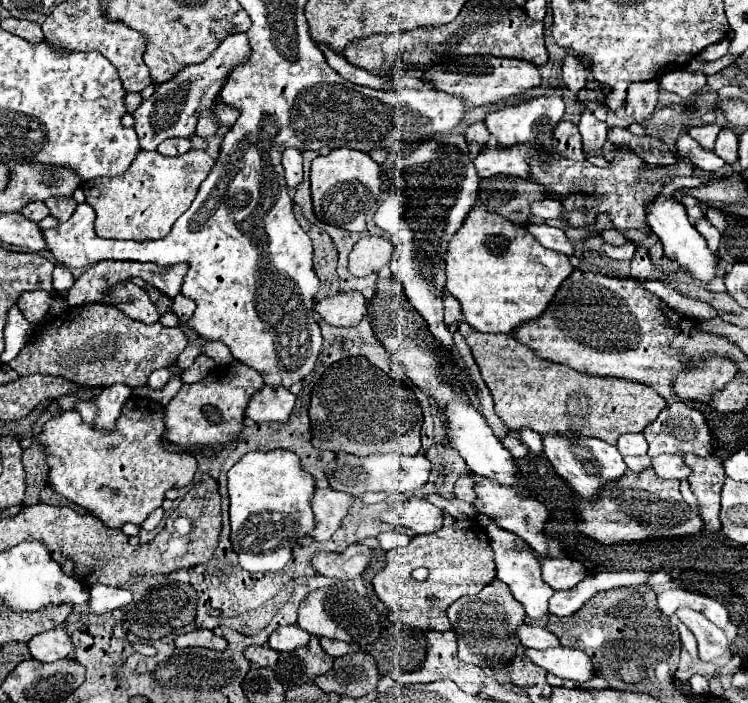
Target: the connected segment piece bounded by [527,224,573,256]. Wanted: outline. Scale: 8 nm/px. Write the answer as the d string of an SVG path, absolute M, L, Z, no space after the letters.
M539 224L539 226L529 226L527 228L545 248L551 248L555 252L563 252L567 256L573 254L573 246L571 240L567 240L565 232L561 228L549 226L549 224Z

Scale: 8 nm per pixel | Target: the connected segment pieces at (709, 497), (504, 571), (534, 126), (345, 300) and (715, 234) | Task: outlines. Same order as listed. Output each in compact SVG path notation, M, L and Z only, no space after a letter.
M685 454L685 458L691 468L691 476L687 478L687 482L699 500L701 514L705 520L705 530L717 532L721 530L719 508L721 508L721 488L725 480L723 462L715 456L699 458L695 454Z
M487 524L485 532L489 536L489 546L495 554L495 570L497 570L497 578L501 582L505 582L511 588L511 594L515 596L517 602L523 604L525 612L529 618L537 620L549 614L547 610L547 602L553 596L553 588L543 582L541 578L541 562L537 560L537 556L529 550L529 548L517 548L517 536L505 528L501 528L499 524Z
M537 96L533 100L505 106L501 110L489 112L485 124L489 132L501 142L501 146L515 146L515 144L535 144L535 146L551 146L551 134L557 122L563 118L565 102L561 96Z
M349 290L323 298L315 310L331 326L355 326L367 314L367 302L359 292Z
M703 218L703 220L699 220L697 222L697 226L695 226L699 232L701 232L701 236L707 240L707 246L709 246L709 250L711 252L717 252L717 246L719 246L719 230L707 220L707 218Z

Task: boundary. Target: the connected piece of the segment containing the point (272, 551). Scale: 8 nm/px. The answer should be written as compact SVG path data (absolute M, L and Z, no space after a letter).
M247 452L229 472L229 516L231 516L231 548L239 556L239 564L249 572L277 572L291 558L291 548L313 530L313 510L309 498L315 490L315 480L299 468L299 458L293 452Z

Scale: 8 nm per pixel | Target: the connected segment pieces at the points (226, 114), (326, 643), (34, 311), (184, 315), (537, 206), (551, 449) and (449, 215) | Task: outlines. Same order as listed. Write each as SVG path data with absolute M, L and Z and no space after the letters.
M217 102L215 110L217 110L217 118L219 118L219 122L221 122L221 124L229 124L229 126L233 126L235 120L239 118L239 114L241 114L239 110L225 106L223 102Z
M319 638L319 642L321 642L321 648L333 658L347 654L351 648L347 642L339 642L339 640L331 640L331 638Z
M33 290L33 292L23 292L17 300L17 306L31 324L37 324L47 314L51 300L53 300L51 294L43 292L43 290Z
M179 294L179 296L173 300L173 308L171 308L171 310L177 314L177 318L181 320L181 324L187 324L189 318L193 316L195 308L197 308L197 304L195 304L191 298L185 298L183 294Z
M537 200L531 206L531 214L543 218L543 220L557 220L563 214L563 206L557 200Z
M545 434L545 436L541 436L541 440L543 440L545 456L549 458L549 462L553 464L557 474L565 482L569 482L577 494L581 494L587 500L597 498L601 484L607 484L607 482L623 476L623 472L627 472L627 466L623 462L623 456L619 454L619 450L599 438L591 438L591 436L569 438L569 436L561 436L561 434Z
M439 134L423 142L399 142L387 150L385 176L389 180L387 198L377 208L375 224L391 236L391 270L403 284L413 308L423 316L435 342L451 352L453 336L443 322L443 248L459 230L467 212L479 198L479 174L469 158L465 138L459 134Z

